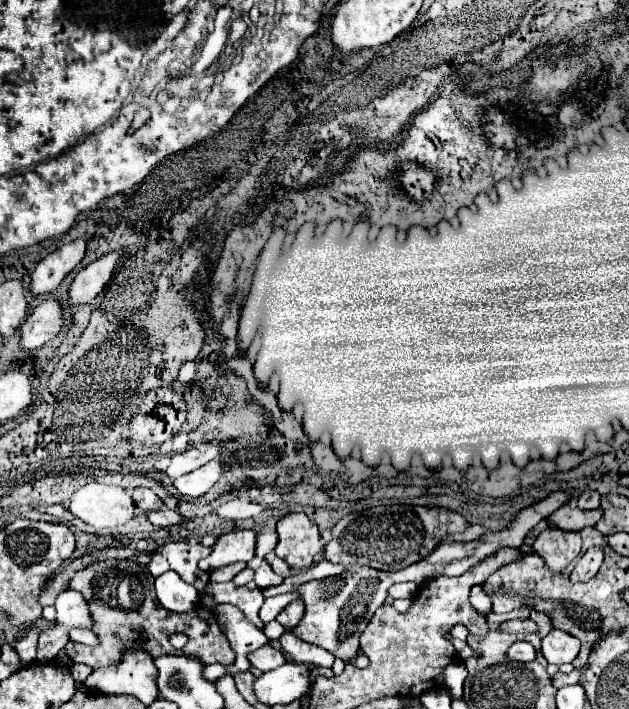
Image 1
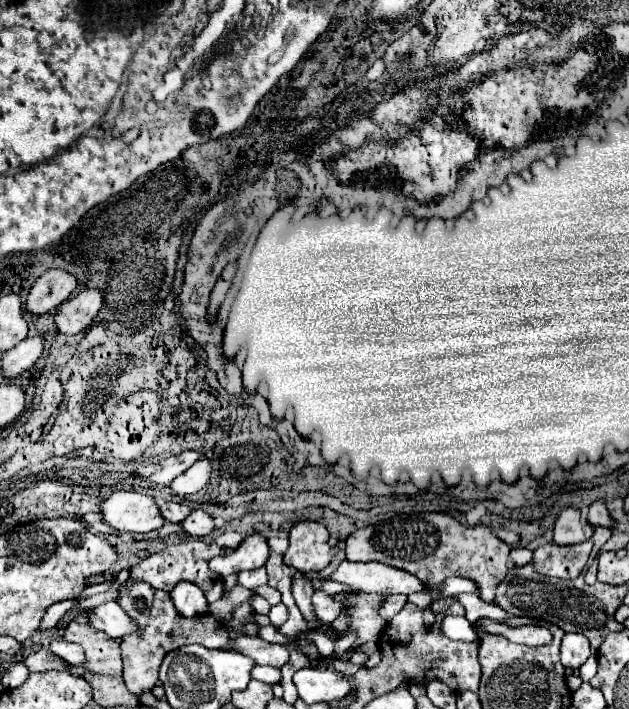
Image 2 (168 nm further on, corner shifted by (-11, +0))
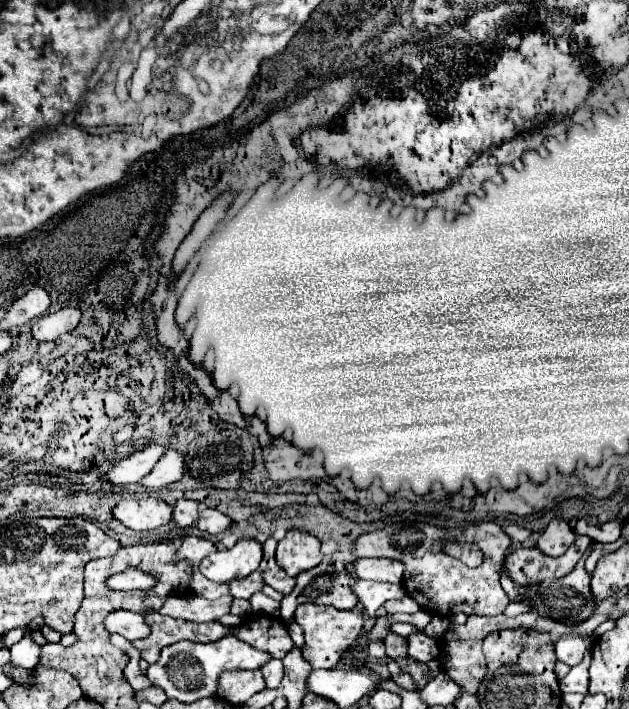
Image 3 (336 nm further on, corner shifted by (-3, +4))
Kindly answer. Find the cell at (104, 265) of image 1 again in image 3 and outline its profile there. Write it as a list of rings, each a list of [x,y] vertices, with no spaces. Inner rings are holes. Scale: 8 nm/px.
[[[64,307],[56,313],[44,315],[34,321],[32,337],[36,341],[56,341],[64,333],[70,333],[80,321],[80,311],[74,307]]]

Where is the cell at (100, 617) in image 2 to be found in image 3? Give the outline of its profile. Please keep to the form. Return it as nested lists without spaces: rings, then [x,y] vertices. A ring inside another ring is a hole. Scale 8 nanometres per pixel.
[[[112,611],[106,617],[104,625],[110,633],[118,633],[118,635],[126,637],[128,641],[144,639],[150,633],[144,615],[142,613],[132,613],[132,611]]]

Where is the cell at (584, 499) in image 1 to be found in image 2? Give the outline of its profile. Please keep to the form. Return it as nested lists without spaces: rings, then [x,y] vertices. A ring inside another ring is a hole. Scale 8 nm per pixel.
[[[596,499],[592,505],[590,505],[590,511],[588,511],[588,521],[592,525],[604,525],[604,527],[610,527],[610,513],[606,509],[606,501],[602,499]]]

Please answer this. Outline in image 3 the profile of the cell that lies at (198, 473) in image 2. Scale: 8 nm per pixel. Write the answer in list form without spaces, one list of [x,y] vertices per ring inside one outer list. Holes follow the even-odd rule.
[[[168,449],[168,453],[164,453],[164,457],[160,457],[160,461],[144,477],[144,481],[140,481],[140,485],[148,487],[148,489],[166,487],[170,483],[176,483],[182,477],[182,469],[184,469],[182,455],[174,449]]]

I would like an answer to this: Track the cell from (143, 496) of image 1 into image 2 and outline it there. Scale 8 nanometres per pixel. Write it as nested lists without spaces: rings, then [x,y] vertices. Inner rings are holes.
[[[166,501],[166,503],[160,503],[160,513],[162,517],[166,517],[166,521],[170,523],[182,523],[184,517],[190,515],[190,505],[186,503],[172,503],[172,501]]]

